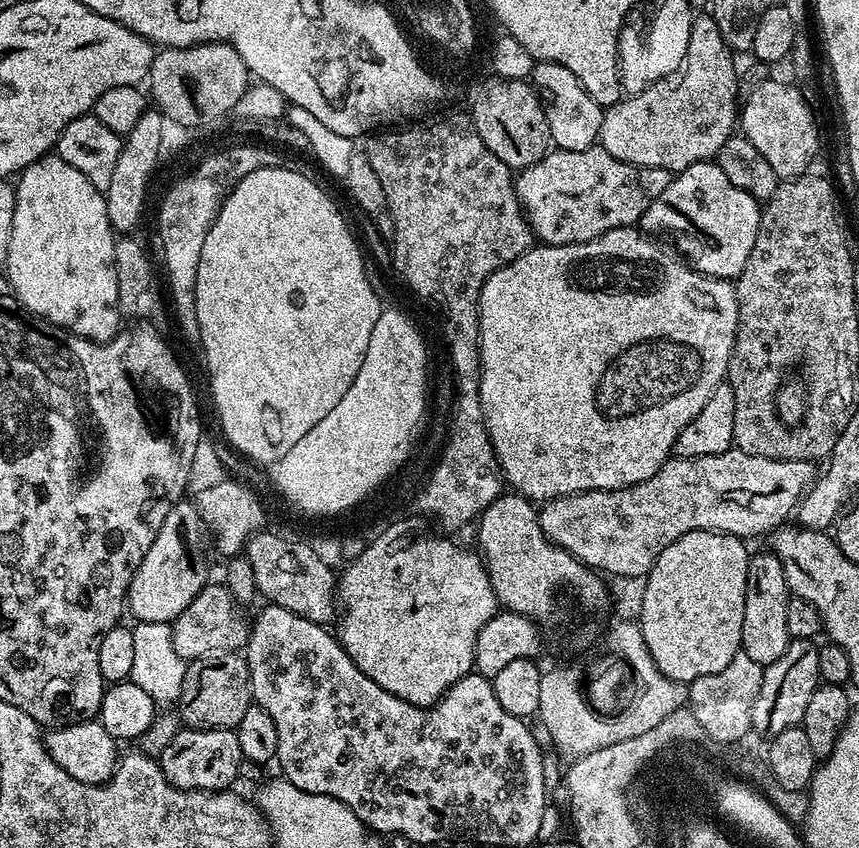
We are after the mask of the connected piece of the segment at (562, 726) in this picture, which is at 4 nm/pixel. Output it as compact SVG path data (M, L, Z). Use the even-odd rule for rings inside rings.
M632 623L626 626L616 627L616 631L607 629L606 638L608 639L607 651L616 657L619 657L630 666L633 675L638 678L638 700L634 700L634 710L632 710L632 730L620 728L620 720L617 716L600 716L588 703L588 697L585 689L582 687L582 678L580 682L580 672L576 668L556 668L553 672L545 671L542 675L542 686L538 697L538 720L544 723L544 728L548 731L550 739L556 743L556 748L564 756L569 758L582 757L593 754L596 750L602 750L603 747L612 746L616 742L622 742L631 736L638 736L655 728L666 716L672 714L674 710L683 707L688 700L688 687L685 684L666 679L661 671L654 666L654 660L650 652L646 650L645 638L642 636L639 623Z

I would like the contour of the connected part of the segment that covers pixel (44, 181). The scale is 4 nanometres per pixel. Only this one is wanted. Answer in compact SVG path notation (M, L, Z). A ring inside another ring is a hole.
M49 154L40 160L35 160L29 168L19 173L14 187L16 189L16 201L14 202L14 216L10 226L8 266L6 269L6 279L12 295L19 300L27 312L32 312L41 320L49 320L51 324L57 324L59 328L65 328L66 331L72 332L75 336L84 336L96 344L105 344L108 340L114 339L116 333L122 328L122 323L120 324L122 313L118 302L118 274L114 270L114 250L118 236L110 226L110 218L106 214L104 193L92 185L90 178L86 178L86 174L74 170L74 166L70 166L70 162L62 162L62 158L55 154Z

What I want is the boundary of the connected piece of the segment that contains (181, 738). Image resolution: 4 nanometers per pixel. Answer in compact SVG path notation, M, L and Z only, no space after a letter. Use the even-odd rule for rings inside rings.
M190 728L179 729L164 744L158 755L158 763L162 774L175 788L184 792L222 792L237 783L240 764L244 761L242 746L238 746L238 738L231 728Z

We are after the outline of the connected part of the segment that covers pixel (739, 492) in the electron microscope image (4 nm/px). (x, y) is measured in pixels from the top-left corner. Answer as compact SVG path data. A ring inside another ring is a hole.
M735 446L726 449L722 454L670 458L660 467L658 474L646 478L646 482L638 482L629 488L615 488L614 490L602 490L601 492L576 492L573 496L559 496L547 501L539 509L542 534L546 534L546 538L550 543L558 545L562 550L566 550L575 560L581 560L583 564L587 564L589 568L601 574L607 574L609 577L611 577L610 575L614 576L612 578L621 578L624 576L645 577L648 575L648 571L654 566L658 554L662 554L662 550L666 550L666 546L670 546L670 542L678 542L678 538L682 538L682 534L690 534L691 532L725 532L728 536L738 536L741 538L764 535L764 537L767 537L787 521L784 520L787 516L791 517L795 513L804 493L812 487L814 481L817 479L818 471L816 472L816 468L817 465L811 460L762 458L754 454L746 454Z

